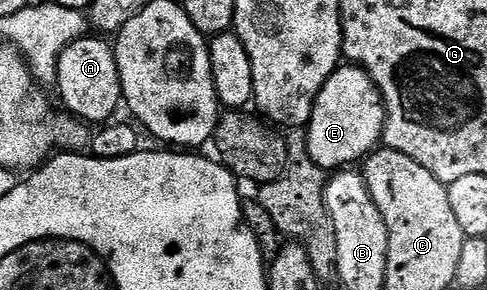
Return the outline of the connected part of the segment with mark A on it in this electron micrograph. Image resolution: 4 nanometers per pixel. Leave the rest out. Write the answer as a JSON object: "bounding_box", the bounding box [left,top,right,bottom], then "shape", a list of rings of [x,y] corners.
{"bounding_box":[55,38,123,126],"shape":[[[82,38],[69,44],[57,59],[55,85],[61,91],[61,100],[66,109],[82,122],[101,126],[112,121],[117,107],[123,104],[120,72],[117,69],[116,54],[109,44],[101,40]]]}

